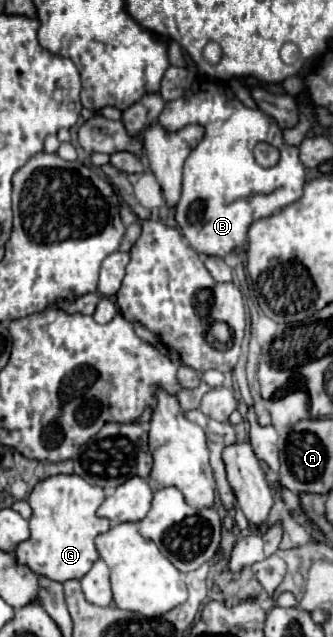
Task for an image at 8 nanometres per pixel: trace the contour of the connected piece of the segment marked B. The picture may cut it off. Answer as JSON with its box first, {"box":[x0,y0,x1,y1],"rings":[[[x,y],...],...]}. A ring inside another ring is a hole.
{"box":[158,84,305,258],"rings":[[[207,84],[203,90],[189,90],[185,96],[165,104],[158,123],[169,132],[187,124],[201,124],[205,128],[203,140],[185,160],[183,190],[175,206],[179,230],[197,254],[225,258],[247,240],[247,228],[255,220],[271,216],[299,200],[305,184],[299,150],[285,146],[281,128],[265,112],[247,108],[229,88]],[[259,142],[267,142],[279,150],[281,158],[275,166],[263,168],[255,162],[253,148]]]}

